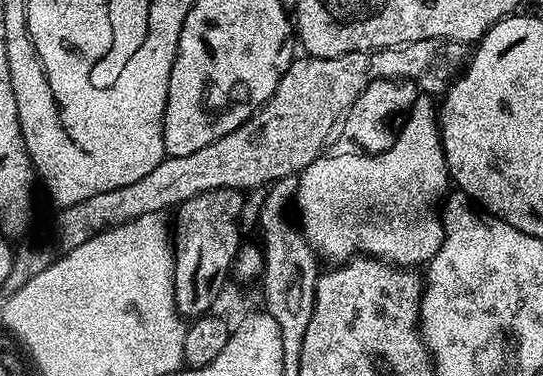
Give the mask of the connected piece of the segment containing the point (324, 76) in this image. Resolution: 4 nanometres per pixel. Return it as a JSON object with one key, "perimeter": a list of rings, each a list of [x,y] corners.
{"perimeter":[[[422,39],[418,42],[402,44],[401,47],[371,49],[369,52],[351,51],[337,58],[317,58],[316,56],[299,56],[291,61],[289,69],[282,75],[277,90],[273,92],[266,103],[250,116],[241,127],[223,135],[213,143],[203,146],[192,154],[164,157],[149,174],[129,186],[117,190],[95,194],[73,206],[60,209],[55,220],[60,249],[76,248],[89,237],[106,228],[114,227],[125,221],[140,217],[141,214],[163,212],[167,207],[178,207],[191,197],[211,189],[237,188],[248,190],[257,186],[270,185],[283,177],[294,176],[322,155],[324,144],[329,136],[329,130],[343,118],[351,105],[361,95],[373,79],[405,79],[417,84],[418,89],[429,96],[446,93],[452,81],[461,72],[470,59],[470,47],[455,40]]]}

